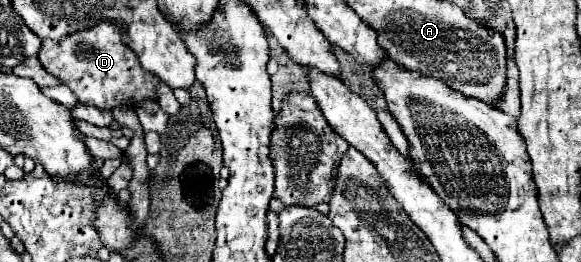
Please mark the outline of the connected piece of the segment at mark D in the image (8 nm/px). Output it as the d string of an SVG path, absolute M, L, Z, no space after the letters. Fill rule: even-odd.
M105 21L95 27L83 29L81 37L77 37L77 33L73 33L69 37L63 37L61 41L43 41L39 61L49 73L57 75L77 95L77 99L83 105L91 105L97 109L115 109L119 105L139 105L145 99L157 101L157 87L161 85L161 79L157 79L151 73L145 73L141 69L137 53L133 53L133 49L127 47L121 37L123 37L121 27Z

